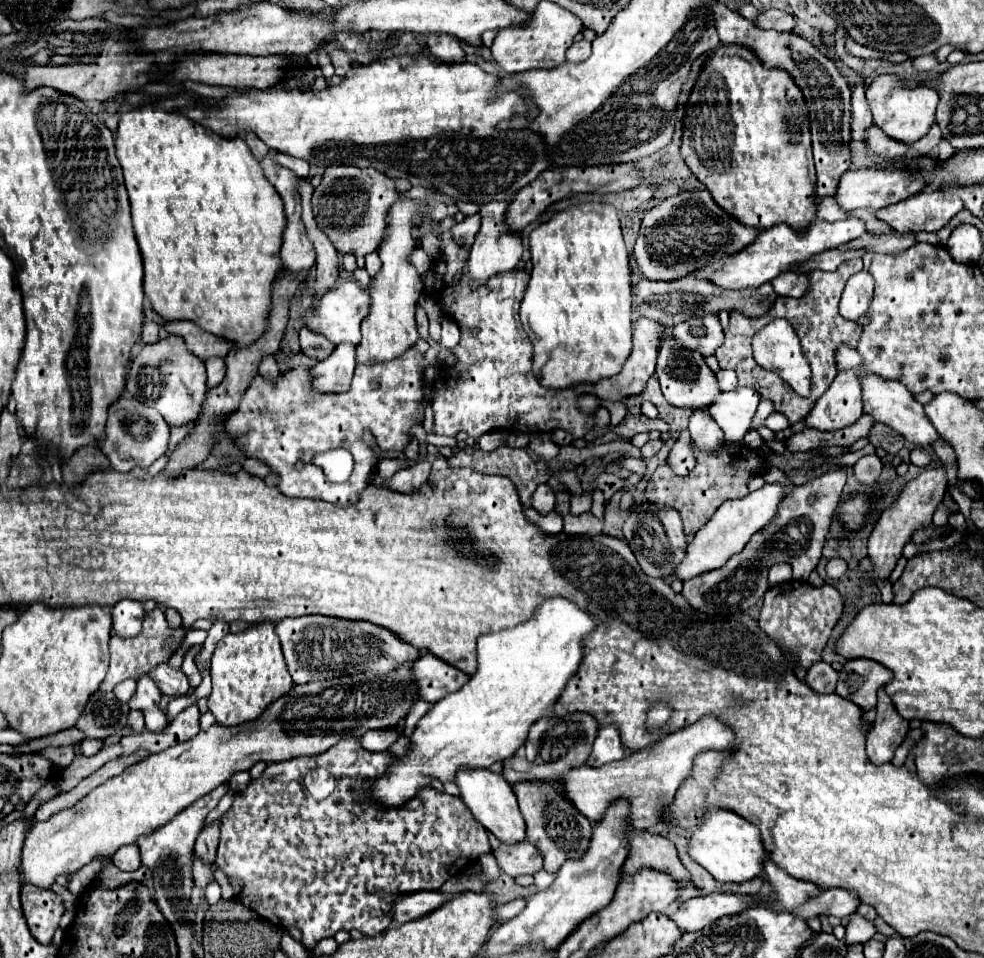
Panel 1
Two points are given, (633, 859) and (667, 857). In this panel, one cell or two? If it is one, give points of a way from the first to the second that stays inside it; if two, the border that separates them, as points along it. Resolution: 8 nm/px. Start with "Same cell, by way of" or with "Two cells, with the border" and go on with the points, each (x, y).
Same cell, by way of (649, 856)

